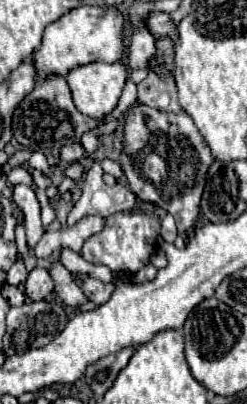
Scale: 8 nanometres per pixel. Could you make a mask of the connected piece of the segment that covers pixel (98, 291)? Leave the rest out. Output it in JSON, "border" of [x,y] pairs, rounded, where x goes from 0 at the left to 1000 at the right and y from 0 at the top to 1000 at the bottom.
{"border":[[[377,686],[336,691],[328,696],[328,715],[352,730],[352,740],[377,745],[385,755],[409,755],[449,735],[449,700],[425,705],[425,700],[409,700],[401,691],[377,691]]]}

